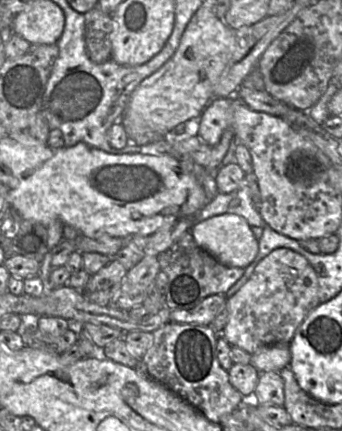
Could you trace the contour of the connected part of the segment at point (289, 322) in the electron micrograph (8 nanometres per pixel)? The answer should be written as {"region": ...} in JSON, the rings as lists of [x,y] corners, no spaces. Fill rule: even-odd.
{"region":[[[277,248],[257,264],[249,280],[238,292],[227,298],[228,322],[222,336],[231,346],[237,346],[249,354],[264,346],[289,344],[307,314],[319,304],[318,278],[311,264],[304,256],[291,249]]]}

